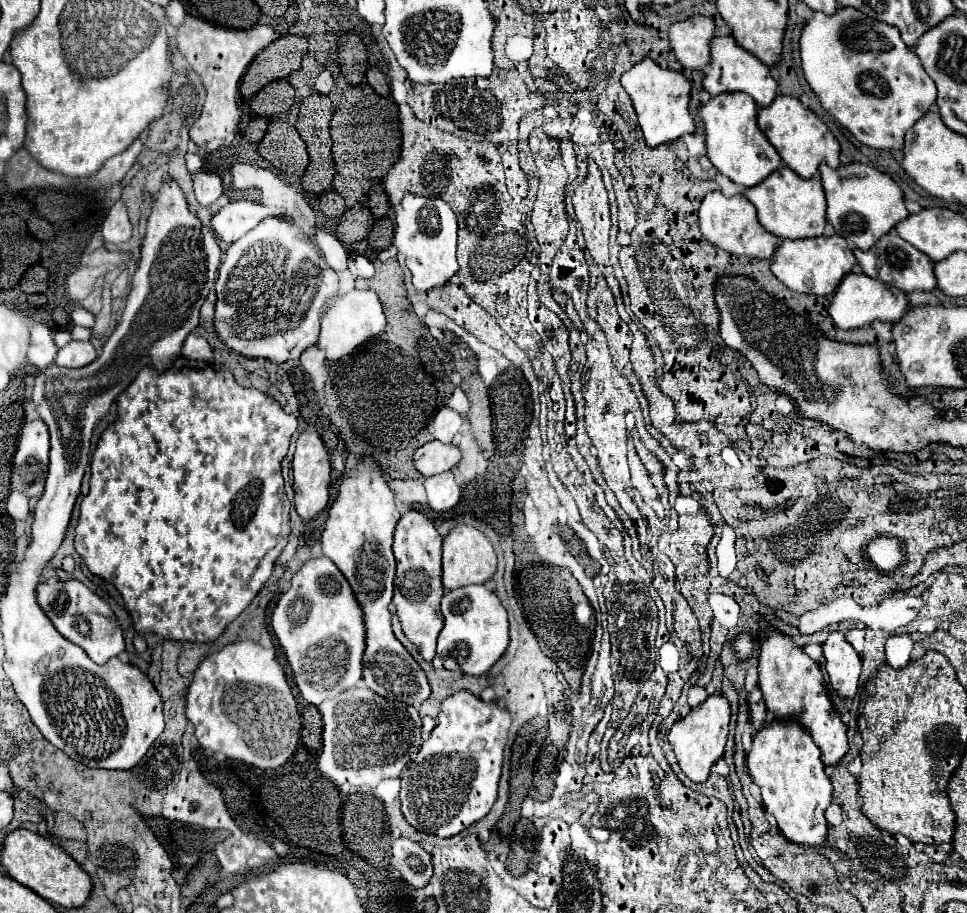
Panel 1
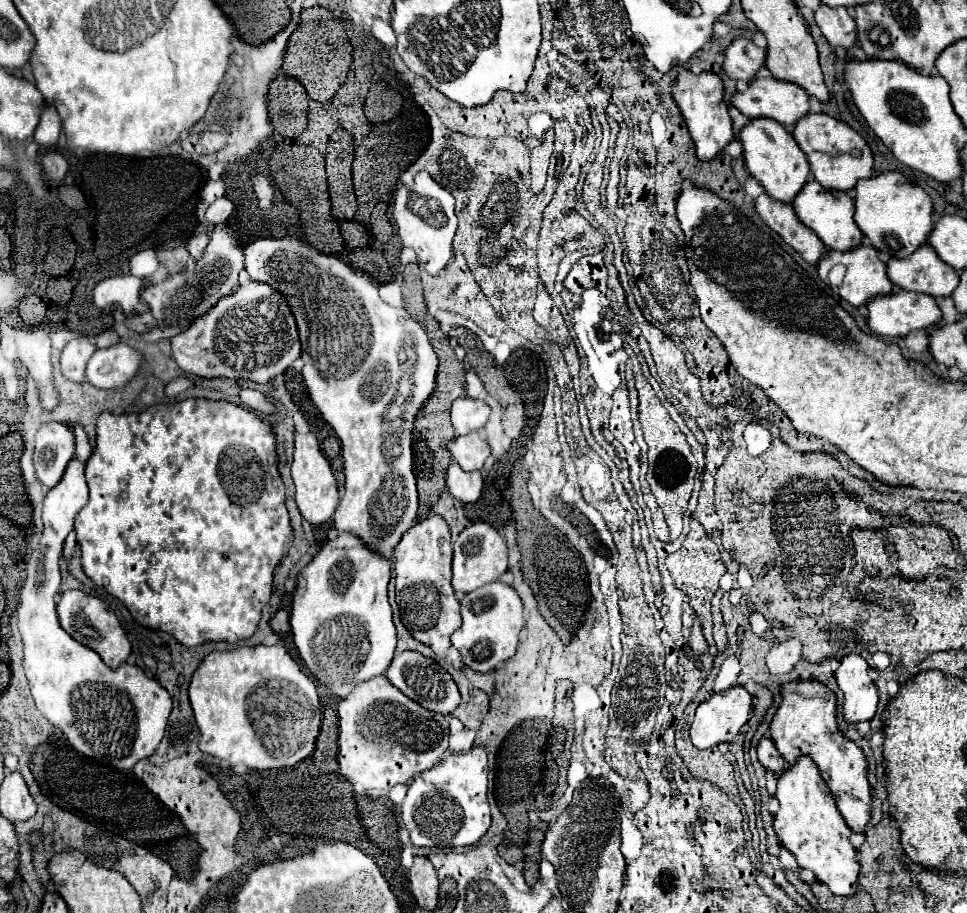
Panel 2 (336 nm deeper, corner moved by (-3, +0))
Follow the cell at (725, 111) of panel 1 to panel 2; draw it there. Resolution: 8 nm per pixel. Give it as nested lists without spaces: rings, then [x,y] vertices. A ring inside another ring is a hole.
[[[754,118],[740,130],[740,142],[744,148],[744,166],[752,178],[756,178],[768,196],[780,202],[792,202],[810,176],[810,168],[804,152],[792,140],[792,134],[776,120]]]

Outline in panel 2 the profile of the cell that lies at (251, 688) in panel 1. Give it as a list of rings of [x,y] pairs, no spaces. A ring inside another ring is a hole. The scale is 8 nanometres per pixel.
[[[280,644],[242,646],[230,652],[210,652],[194,672],[188,694],[200,730],[200,750],[210,756],[228,760],[230,764],[242,762],[252,770],[284,770],[296,766],[314,752],[314,742],[322,720],[318,690]]]

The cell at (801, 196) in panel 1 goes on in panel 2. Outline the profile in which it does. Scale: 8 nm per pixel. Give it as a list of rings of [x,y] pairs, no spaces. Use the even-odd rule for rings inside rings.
[[[812,180],[812,182],[806,182],[806,186],[796,194],[792,208],[798,216],[798,220],[804,226],[808,226],[830,250],[844,252],[844,250],[858,246],[862,240],[862,232],[854,222],[854,200],[850,198],[848,192],[828,190],[828,188],[822,188],[816,180]]]

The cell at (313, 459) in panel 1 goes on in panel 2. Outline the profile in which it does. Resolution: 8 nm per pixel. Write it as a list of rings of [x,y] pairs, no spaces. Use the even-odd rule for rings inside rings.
[[[310,432],[306,436],[296,436],[296,450],[294,450],[294,462],[292,462],[292,480],[296,484],[296,504],[300,514],[310,522],[310,524],[322,524],[326,522],[336,506],[338,506],[338,488],[336,488],[336,478],[332,476],[330,462],[320,450],[320,444],[316,436]]]

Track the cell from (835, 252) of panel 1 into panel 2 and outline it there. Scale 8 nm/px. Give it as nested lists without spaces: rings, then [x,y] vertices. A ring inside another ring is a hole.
[[[860,244],[848,252],[836,252],[836,250],[826,250],[824,256],[818,260],[816,268],[818,268],[818,276],[822,278],[822,282],[828,284],[828,270],[834,264],[844,264],[846,266],[846,276],[840,288],[832,288],[840,298],[848,300],[852,306],[860,306],[866,304],[870,298],[878,296],[878,294],[890,294],[892,290],[892,282],[886,276],[886,264],[878,258],[878,252],[872,246]]]

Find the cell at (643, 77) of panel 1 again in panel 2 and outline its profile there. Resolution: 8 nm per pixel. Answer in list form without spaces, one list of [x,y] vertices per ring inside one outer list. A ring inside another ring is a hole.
[[[680,68],[676,80],[670,84],[672,100],[680,108],[684,124],[686,124],[686,128],[690,132],[692,142],[694,142],[696,156],[700,160],[712,160],[734,138],[732,122],[730,122],[730,116],[728,116],[728,108],[726,108],[726,104],[722,100],[722,92],[724,92],[722,80],[712,72],[694,74],[694,72],[686,70],[686,68]]]

